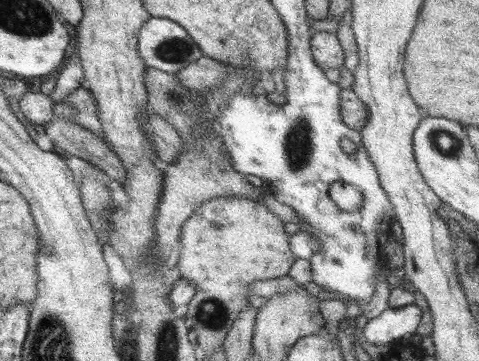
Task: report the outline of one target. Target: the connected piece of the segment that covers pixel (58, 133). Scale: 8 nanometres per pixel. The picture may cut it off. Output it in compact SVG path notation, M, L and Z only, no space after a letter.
M55 115L44 126L46 134L55 144L56 151L69 152L85 159L99 170L115 179L119 185L125 183L125 168L108 144L91 131Z

